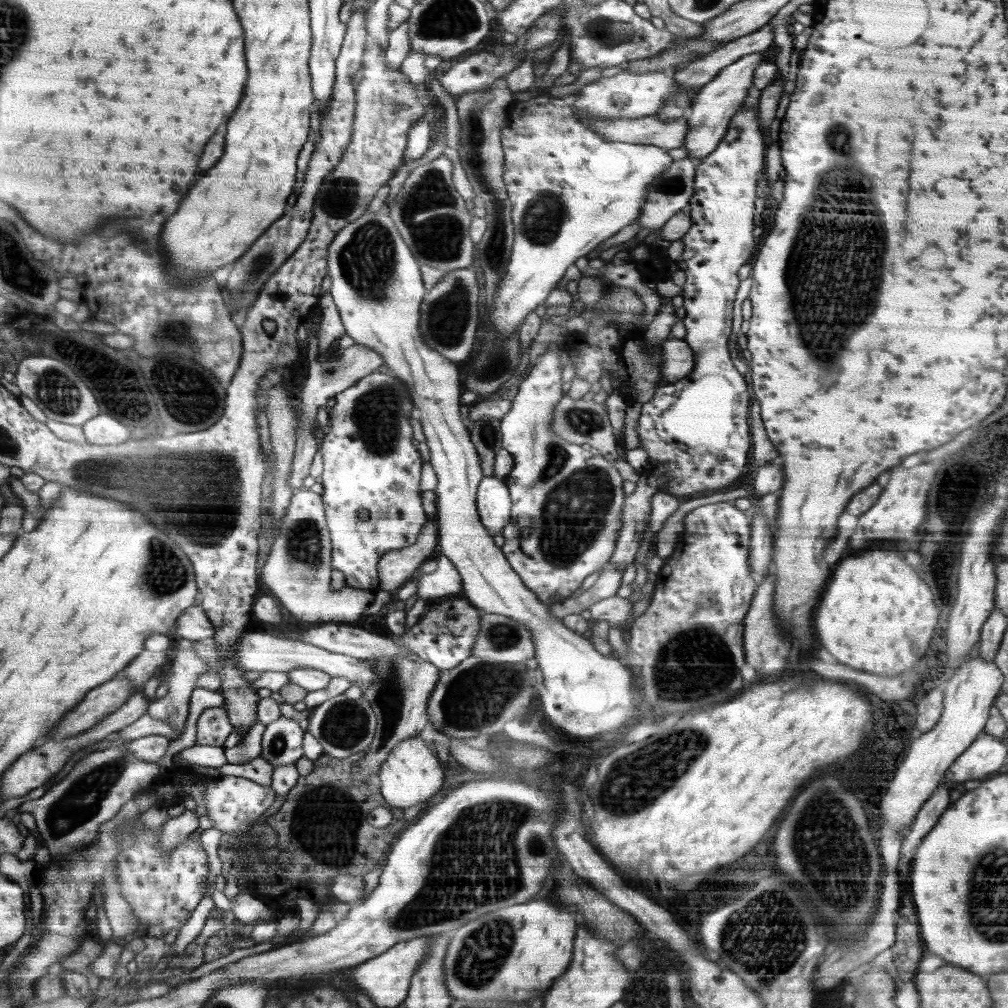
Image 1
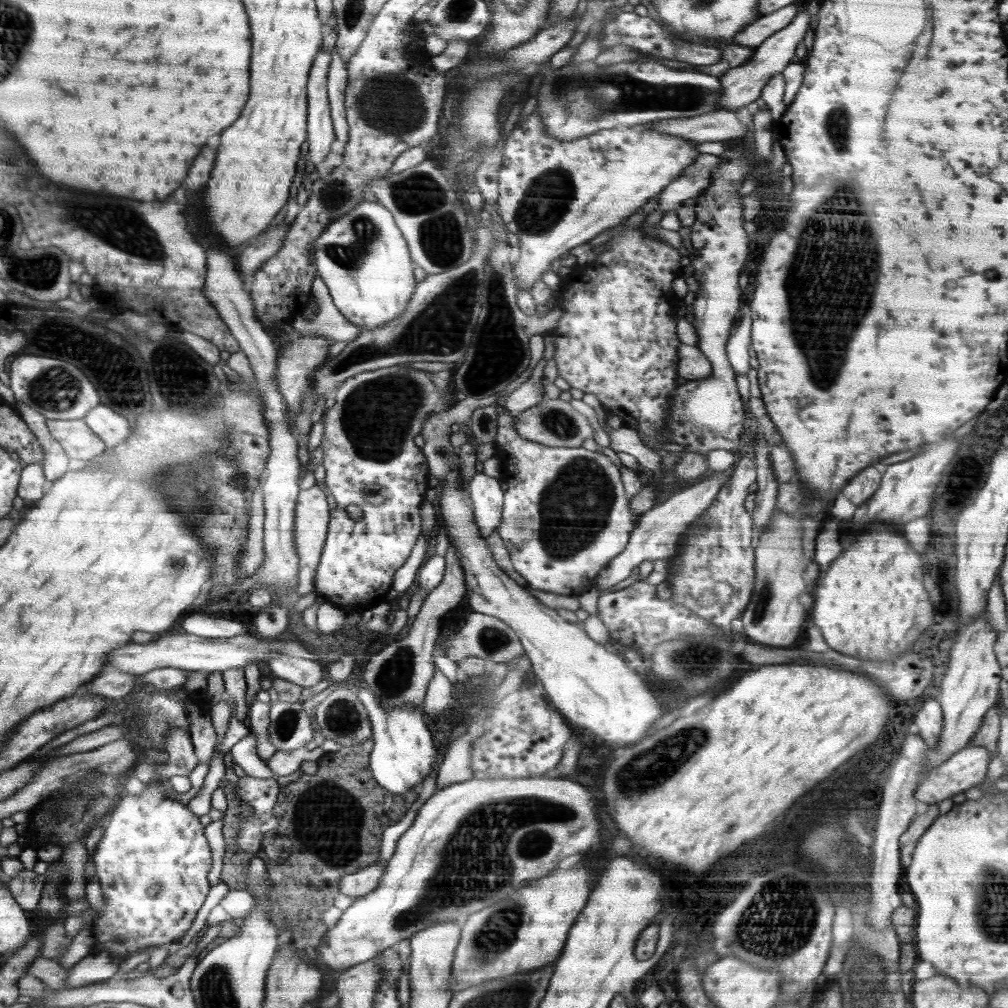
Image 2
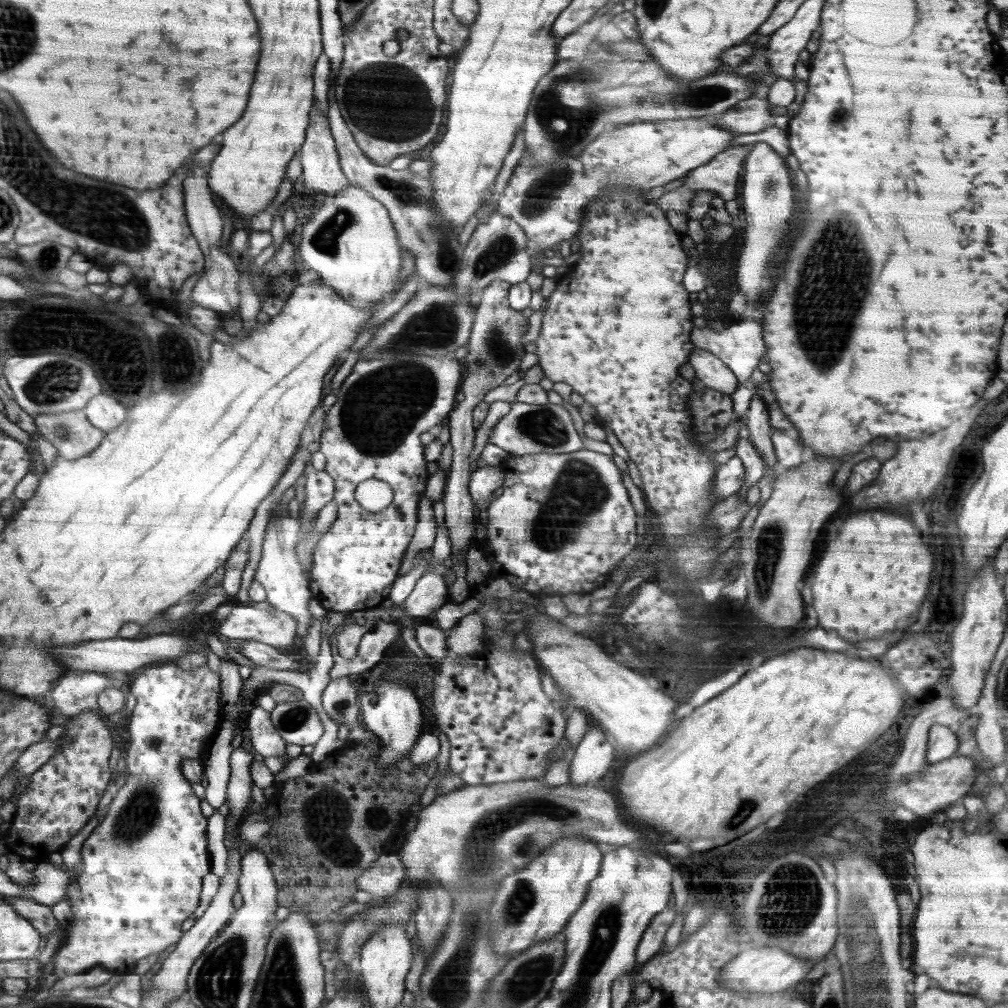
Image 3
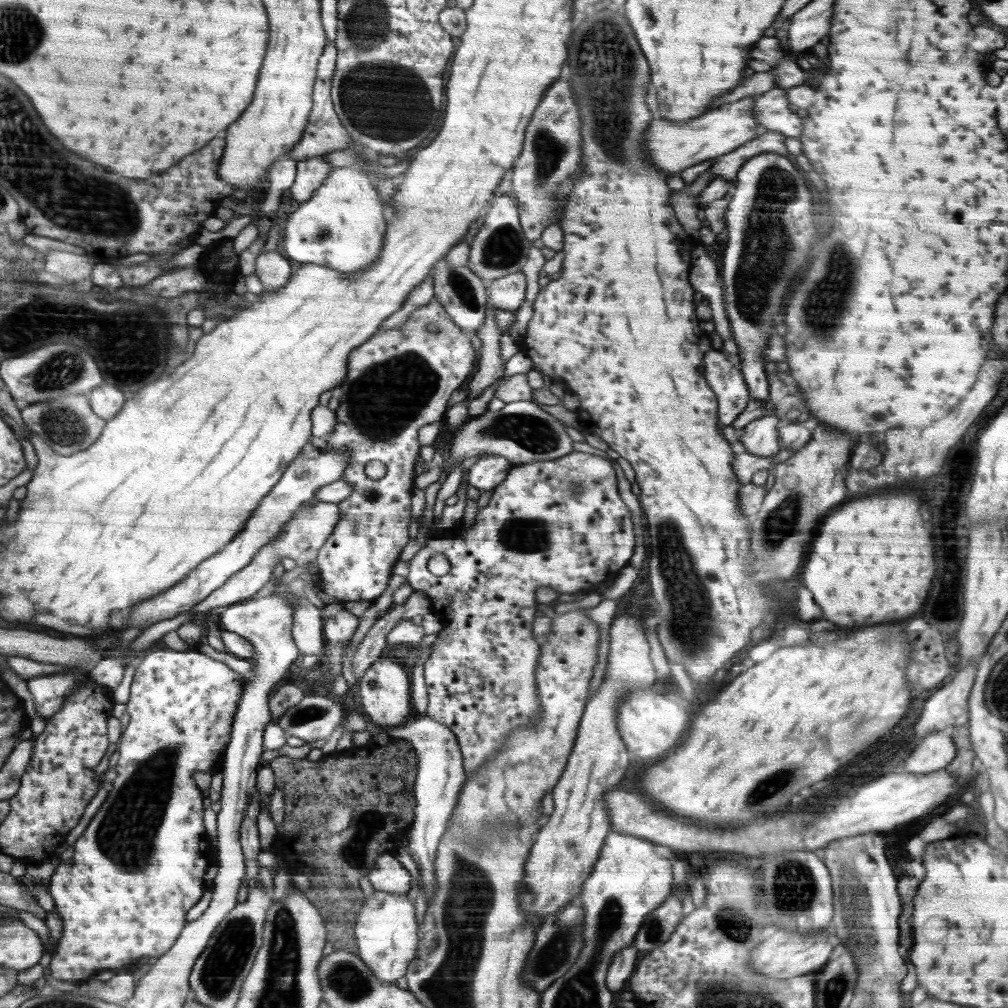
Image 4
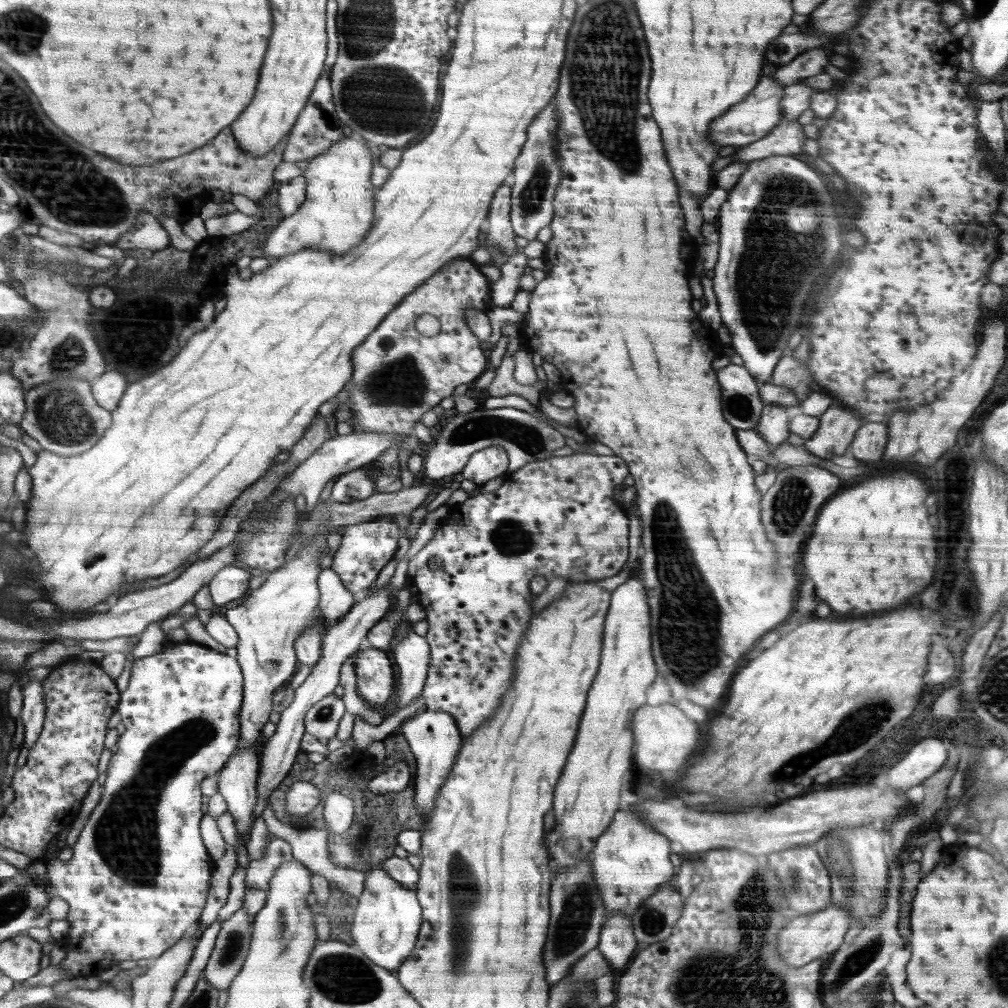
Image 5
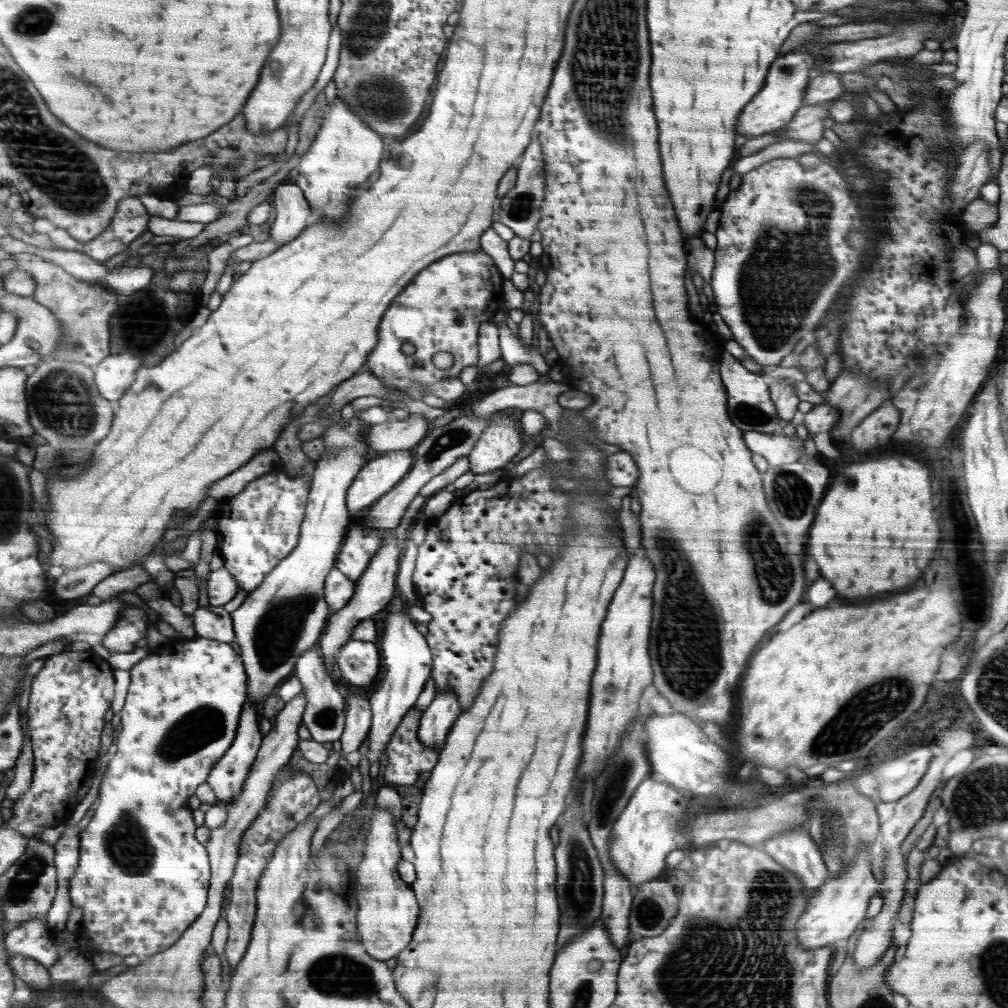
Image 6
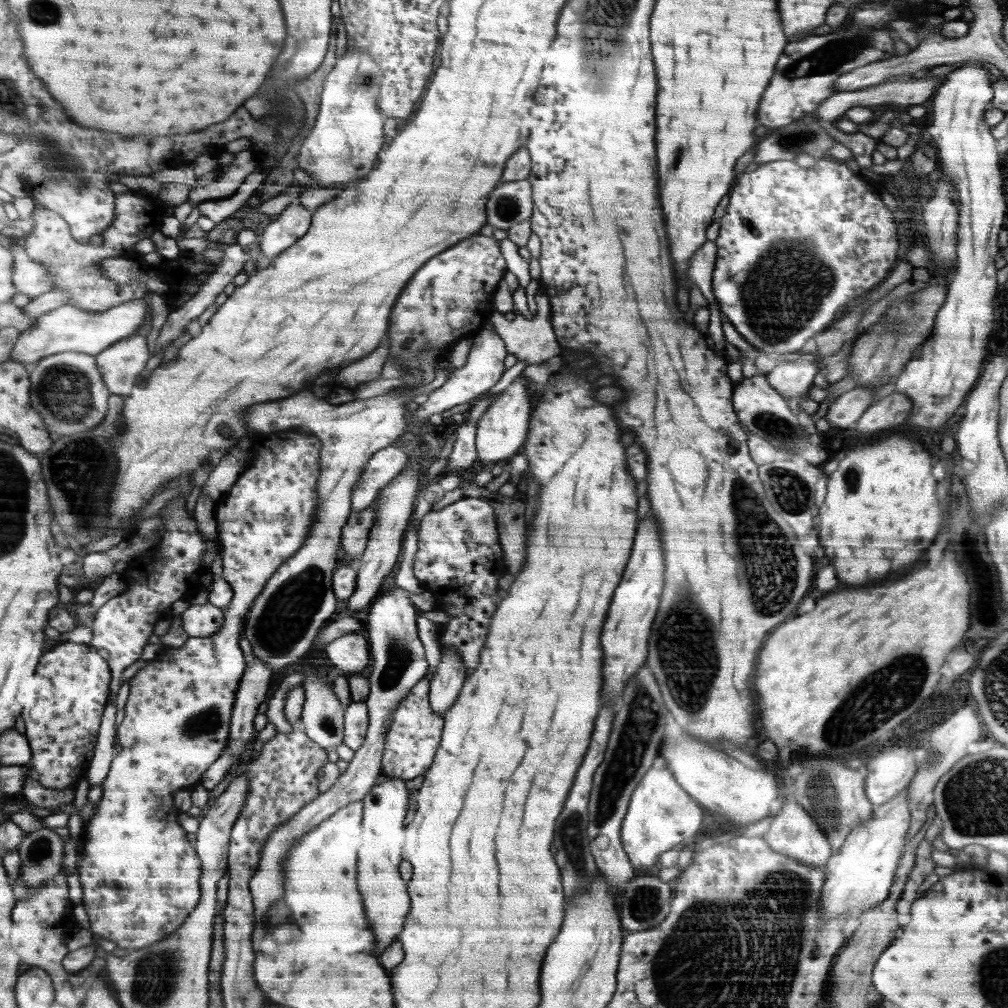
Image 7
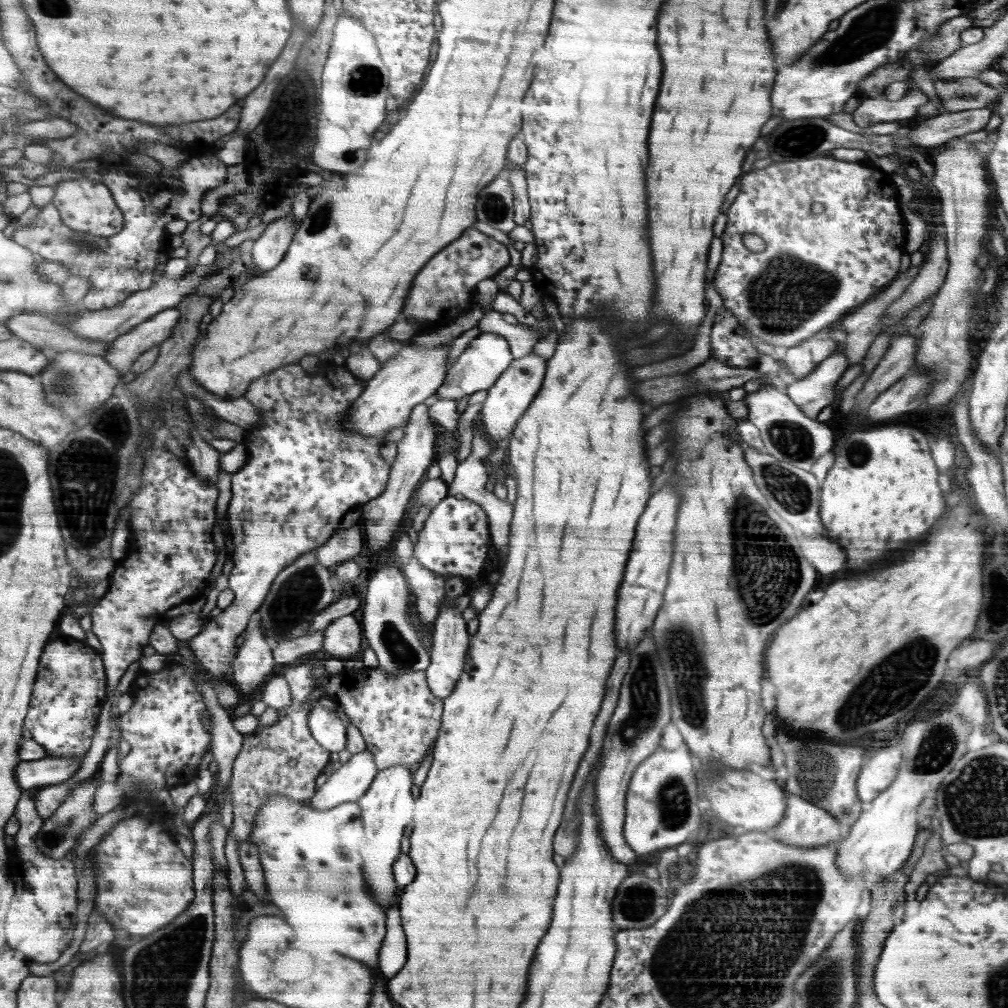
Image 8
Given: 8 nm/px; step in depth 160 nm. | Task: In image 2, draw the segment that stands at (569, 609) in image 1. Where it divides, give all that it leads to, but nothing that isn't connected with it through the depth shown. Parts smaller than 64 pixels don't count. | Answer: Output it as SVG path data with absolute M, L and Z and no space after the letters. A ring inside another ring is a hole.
M732 464L732 468L722 472L713 472L712 475L695 486L682 490L678 494L674 494L668 498L666 502L658 506L654 506L648 513L644 513L638 522L638 526L634 528L632 536L629 538L629 544L625 547L624 552L613 558L613 561L602 570L595 582L595 587L599 590L612 588L616 584L620 584L622 580L626 580L632 570L642 564L644 560L667 559L675 553L678 546L678 536L685 534L690 528L691 522L709 508L709 504L718 496L718 492L728 482L732 472L736 470L736 464Z

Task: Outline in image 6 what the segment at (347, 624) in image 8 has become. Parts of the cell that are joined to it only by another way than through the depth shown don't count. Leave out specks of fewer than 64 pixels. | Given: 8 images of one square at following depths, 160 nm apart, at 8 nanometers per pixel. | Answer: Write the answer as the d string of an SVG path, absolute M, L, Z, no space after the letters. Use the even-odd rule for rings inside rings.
M351 639L339 650L335 669L355 689L370 691L381 672L379 648L373 642Z

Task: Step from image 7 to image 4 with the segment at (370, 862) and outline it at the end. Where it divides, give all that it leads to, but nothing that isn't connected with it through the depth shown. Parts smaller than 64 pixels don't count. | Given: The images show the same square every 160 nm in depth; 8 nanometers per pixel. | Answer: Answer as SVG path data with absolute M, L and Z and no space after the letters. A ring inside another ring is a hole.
M382 892L366 897L363 907L356 914L354 947L360 951L362 962L382 983L396 983L406 975L410 962L417 957L418 935L416 932L416 910L406 896L398 893Z

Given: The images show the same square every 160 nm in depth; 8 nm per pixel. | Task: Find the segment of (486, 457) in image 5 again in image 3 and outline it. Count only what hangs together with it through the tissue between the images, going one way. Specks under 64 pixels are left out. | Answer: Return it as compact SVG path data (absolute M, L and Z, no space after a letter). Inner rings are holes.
M501 466L478 468L470 476L468 491L476 507L476 513L488 509L494 492L505 484L505 475Z

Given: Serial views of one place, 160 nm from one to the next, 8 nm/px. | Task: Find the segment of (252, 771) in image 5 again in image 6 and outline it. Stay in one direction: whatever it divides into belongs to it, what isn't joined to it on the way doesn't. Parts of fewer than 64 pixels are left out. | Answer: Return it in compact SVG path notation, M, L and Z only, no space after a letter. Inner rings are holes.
M253 698L253 700L245 706L245 710L243 710L241 720L239 721L236 741L230 746L225 756L221 758L221 761L214 766L214 769L211 770L209 774L207 783L215 792L217 800L221 800L221 804L224 805L232 802L243 792L243 786L245 786L247 776L251 773L251 768L253 768L254 761L261 749L261 744L264 742L264 735L260 729L260 706L253 704L254 701L255 699Z

